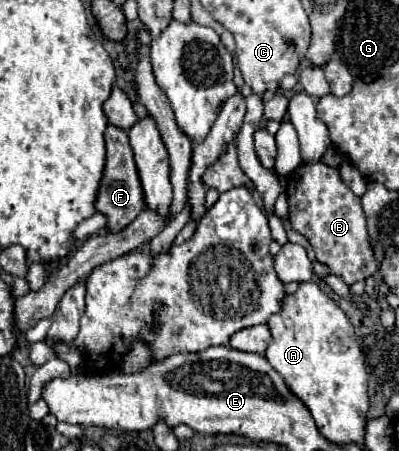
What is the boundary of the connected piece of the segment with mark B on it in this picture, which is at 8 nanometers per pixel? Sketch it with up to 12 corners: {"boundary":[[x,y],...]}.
{"boundary":[[334,167],[286,179],[290,225],[352,285],[378,263],[366,217]]}

